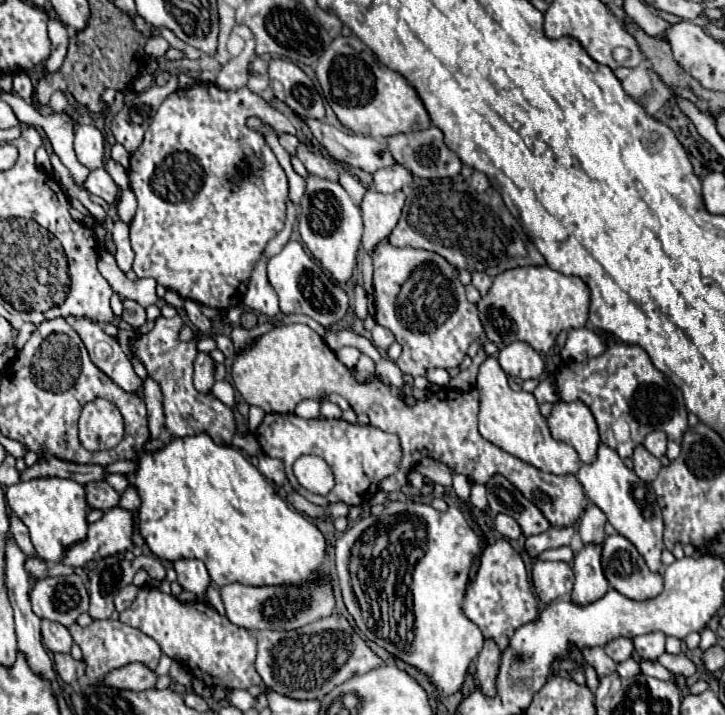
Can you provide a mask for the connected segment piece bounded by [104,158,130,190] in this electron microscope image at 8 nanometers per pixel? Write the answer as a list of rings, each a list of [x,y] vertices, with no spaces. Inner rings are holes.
[[[110,158],[110,160],[106,162],[106,166],[104,166],[104,168],[106,168],[106,172],[114,178],[114,182],[116,182],[122,190],[126,190],[126,188],[130,186],[130,184],[128,184],[128,172],[126,172],[126,170],[116,162],[116,160],[112,160],[112,158]]]

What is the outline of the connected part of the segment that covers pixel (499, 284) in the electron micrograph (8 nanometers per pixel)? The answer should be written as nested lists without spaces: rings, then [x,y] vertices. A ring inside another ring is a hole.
[[[524,266],[500,272],[492,288],[478,302],[478,316],[482,328],[496,346],[504,348],[514,340],[528,342],[538,352],[548,352],[560,330],[582,328],[588,322],[590,292],[576,276],[564,276],[548,266]]]

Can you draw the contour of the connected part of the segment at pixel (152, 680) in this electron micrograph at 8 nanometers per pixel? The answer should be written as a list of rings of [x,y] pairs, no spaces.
[[[128,664],[124,668],[112,670],[108,676],[104,676],[104,684],[112,688],[122,688],[122,690],[148,690],[154,688],[156,684],[156,672],[150,670],[146,664]]]

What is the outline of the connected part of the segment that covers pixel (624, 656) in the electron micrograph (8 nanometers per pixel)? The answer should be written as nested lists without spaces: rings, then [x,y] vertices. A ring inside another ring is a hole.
[[[616,638],[616,640],[608,642],[608,644],[604,646],[604,650],[606,650],[606,654],[608,654],[614,662],[624,662],[624,660],[628,660],[628,658],[632,656],[634,646],[632,646],[632,640],[630,640],[630,638]]]

